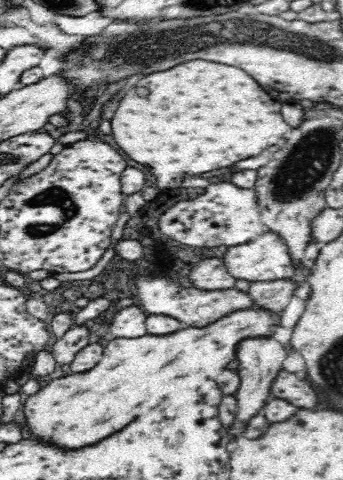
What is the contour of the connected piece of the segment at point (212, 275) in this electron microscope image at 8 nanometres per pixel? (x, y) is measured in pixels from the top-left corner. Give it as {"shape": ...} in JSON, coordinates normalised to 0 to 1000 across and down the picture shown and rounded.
{"shape":[[[612,538],[571,548],[548,573],[548,583],[560,588],[566,602],[647,606],[682,600],[691,581],[662,565],[647,538]]]}

